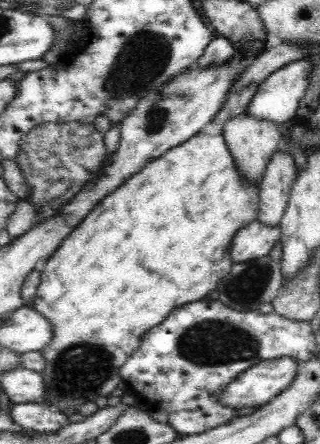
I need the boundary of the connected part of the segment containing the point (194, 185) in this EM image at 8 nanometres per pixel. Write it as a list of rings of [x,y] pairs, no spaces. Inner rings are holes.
[[[196,134],[187,142],[166,151],[164,155],[149,160],[140,172],[126,179],[112,194],[105,195],[86,219],[63,240],[63,244],[47,258],[46,266],[40,274],[41,282],[33,300],[33,308],[50,323],[52,329],[52,340],[41,351],[46,363],[44,370],[41,370],[45,386],[43,404],[66,414],[68,408],[79,409],[80,406],[95,401],[100,396],[109,397],[122,381],[120,366],[124,366],[125,359],[136,350],[137,343],[146,331],[153,326],[158,326],[173,309],[214,294],[218,282],[226,277],[232,268],[232,238],[240,228],[256,221],[259,217],[260,193],[259,182],[249,180],[247,176],[241,174],[222,134],[216,136]]]

